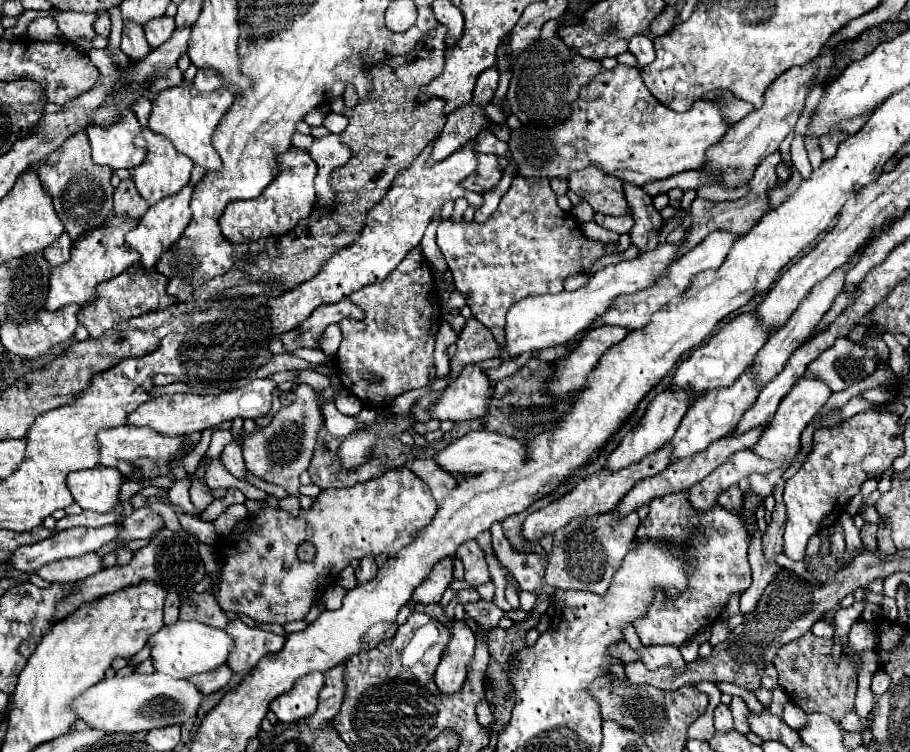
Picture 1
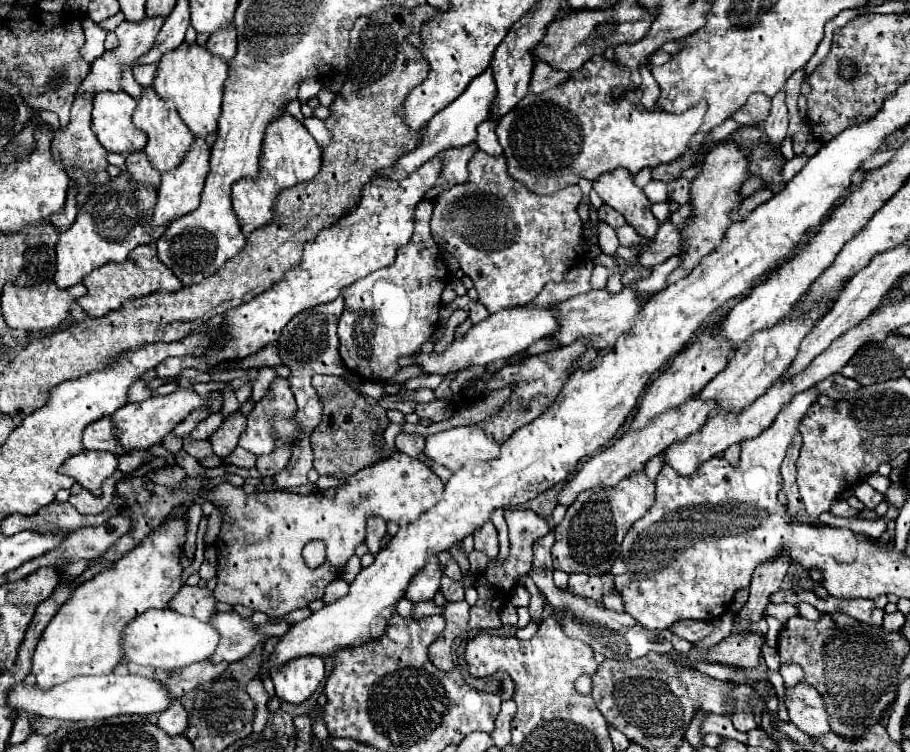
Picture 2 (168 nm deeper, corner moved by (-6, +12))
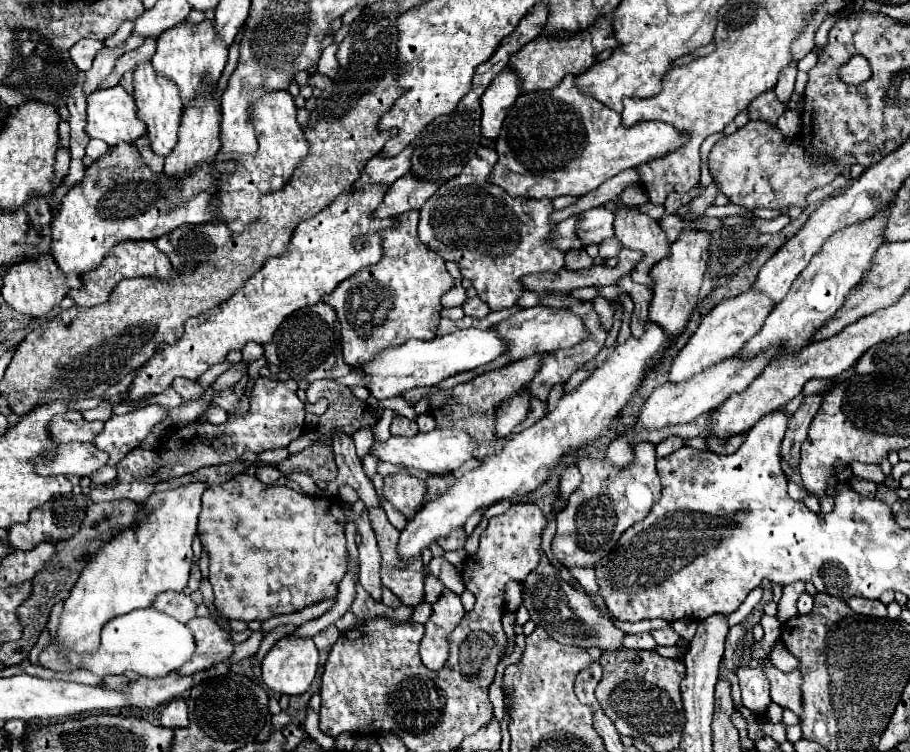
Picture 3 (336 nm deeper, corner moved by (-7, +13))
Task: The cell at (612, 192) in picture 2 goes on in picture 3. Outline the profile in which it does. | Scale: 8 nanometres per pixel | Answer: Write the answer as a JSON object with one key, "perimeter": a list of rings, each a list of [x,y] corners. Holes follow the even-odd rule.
{"perimeter":[[[619,201],[617,205],[619,213],[615,219],[615,237],[621,241],[625,249],[635,249],[643,253],[643,259],[631,271],[631,279],[651,289],[653,279],[649,271],[655,263],[669,257],[669,243],[665,239],[665,233],[655,219],[631,207],[623,207]]]}

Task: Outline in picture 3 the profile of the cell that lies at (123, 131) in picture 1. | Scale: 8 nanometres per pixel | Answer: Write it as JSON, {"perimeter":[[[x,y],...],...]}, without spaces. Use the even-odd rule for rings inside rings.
{"perimeter":[[[115,85],[115,87],[109,87],[109,89],[95,91],[95,93],[91,93],[87,97],[87,125],[85,125],[85,133],[91,139],[101,139],[109,147],[113,147],[119,141],[133,143],[135,139],[145,135],[145,123],[137,117],[137,107],[135,107],[133,97],[121,85]]]}

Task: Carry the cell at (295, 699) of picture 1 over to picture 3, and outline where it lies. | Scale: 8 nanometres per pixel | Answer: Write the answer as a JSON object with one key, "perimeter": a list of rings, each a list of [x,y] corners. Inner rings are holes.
{"perimeter":[[[283,637],[279,639],[269,653],[261,661],[261,671],[263,671],[263,681],[269,689],[277,693],[287,693],[287,695],[301,695],[309,689],[315,671],[317,671],[317,661],[319,661],[319,651],[313,643],[313,639],[303,639],[303,637]]]}

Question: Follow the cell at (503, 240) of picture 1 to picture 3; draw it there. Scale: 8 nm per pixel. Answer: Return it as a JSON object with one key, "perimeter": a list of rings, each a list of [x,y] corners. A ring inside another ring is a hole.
{"perimeter":[[[477,147],[475,157],[465,165],[461,175],[457,179],[449,179],[443,183],[431,199],[425,201],[425,205],[419,209],[419,239],[423,245],[439,253],[445,261],[453,261],[459,265],[461,275],[473,283],[473,287],[479,293],[479,299],[489,305],[491,311],[509,309],[517,303],[519,295],[525,291],[519,283],[519,277],[529,273],[543,273],[543,271],[559,271],[563,267],[565,253],[555,249],[549,243],[549,235],[555,229],[555,225],[549,223],[549,215],[553,213],[549,199],[513,199],[501,191],[501,187],[495,187],[487,183],[489,171],[497,163],[497,151],[493,147]]]}

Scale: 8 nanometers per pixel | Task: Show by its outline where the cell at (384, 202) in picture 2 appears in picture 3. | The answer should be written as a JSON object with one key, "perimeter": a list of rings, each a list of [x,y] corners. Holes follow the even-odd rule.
{"perimeter":[[[365,187],[365,191],[345,191],[341,193],[333,203],[329,203],[329,207],[325,207],[323,211],[319,211],[317,215],[313,215],[313,219],[301,221],[297,225],[297,229],[293,231],[289,249],[279,255],[279,257],[269,257],[265,261],[265,265],[253,275],[249,277],[243,287],[239,287],[225,303],[203,311],[197,317],[191,317],[185,321],[185,331],[183,335],[173,343],[161,343],[157,347],[157,353],[153,355],[153,359],[149,359],[143,367],[139,367],[135,371],[135,379],[129,385],[127,397],[125,401],[139,401],[143,399],[147,393],[163,393],[171,381],[175,377],[187,377],[187,379],[197,379],[201,377],[211,365],[223,363],[225,357],[235,351],[235,349],[243,349],[247,341],[255,341],[255,343],[269,343],[269,339],[273,339],[273,333],[277,331],[277,327],[281,325],[281,321],[291,315],[293,311],[313,305],[317,301],[321,301],[325,295],[329,295],[335,285],[339,285],[343,279],[347,279],[349,275],[355,275],[357,271],[377,263],[381,259],[381,237],[379,231],[385,227],[393,227],[395,219],[373,219],[371,213],[375,211],[375,207],[381,203],[383,195],[387,193],[387,187]]]}

